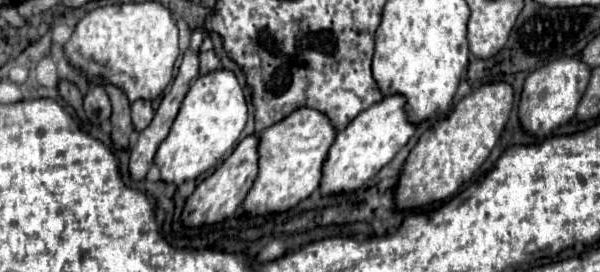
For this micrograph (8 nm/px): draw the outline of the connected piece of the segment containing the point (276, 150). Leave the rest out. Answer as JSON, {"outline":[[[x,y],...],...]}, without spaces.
{"outline":[[[300,108],[282,122],[266,128],[258,136],[258,176],[242,202],[242,210],[248,218],[282,214],[302,200],[306,200],[320,184],[322,162],[336,138],[336,130],[330,120],[312,108]]]}

